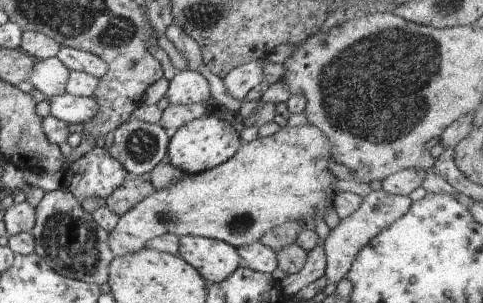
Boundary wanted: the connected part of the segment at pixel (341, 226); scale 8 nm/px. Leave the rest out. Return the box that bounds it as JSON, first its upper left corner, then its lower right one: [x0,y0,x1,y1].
[324,190,412,283]

